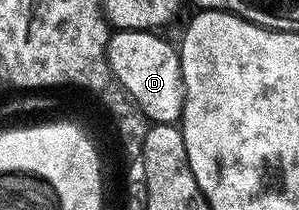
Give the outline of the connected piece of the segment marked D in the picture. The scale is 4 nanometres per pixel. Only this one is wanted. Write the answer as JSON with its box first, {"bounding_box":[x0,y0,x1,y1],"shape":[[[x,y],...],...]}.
{"bounding_box":[108,30,184,123],"shape":[[[155,30],[147,31],[121,31],[108,36],[108,69],[113,80],[120,82],[120,87],[125,91],[127,98],[131,100],[143,112],[145,120],[152,123],[176,123],[184,113],[184,78],[180,72],[180,56],[177,48],[172,47],[164,40],[156,36]]]}

